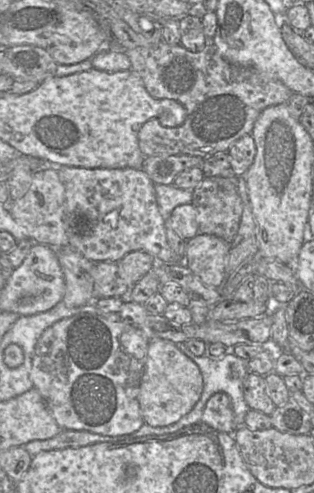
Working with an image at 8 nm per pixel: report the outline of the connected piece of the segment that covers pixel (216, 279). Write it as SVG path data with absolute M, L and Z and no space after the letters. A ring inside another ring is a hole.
M198 233L186 241L184 263L205 285L218 287L224 279L228 251L225 240Z

